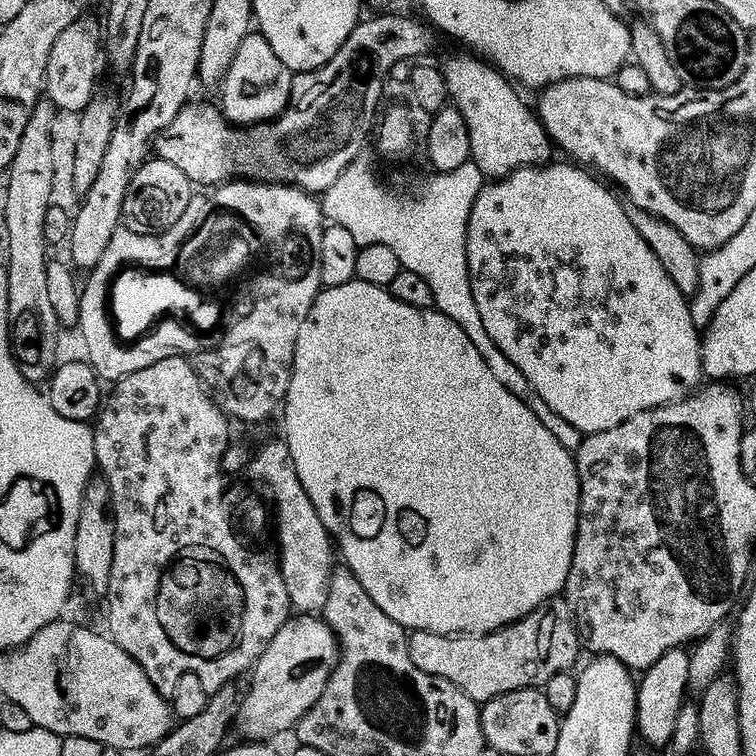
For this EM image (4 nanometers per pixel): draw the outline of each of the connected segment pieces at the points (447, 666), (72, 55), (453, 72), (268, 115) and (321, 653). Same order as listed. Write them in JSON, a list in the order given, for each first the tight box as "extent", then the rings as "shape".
[{"extent":[408,598,582,702],"shape":[[[557,598],[542,608],[534,609],[521,620],[507,624],[505,628],[483,632],[480,636],[471,634],[447,636],[412,630],[408,632],[408,649],[410,650],[410,662],[414,662],[418,670],[434,678],[454,682],[454,686],[458,686],[462,694],[466,694],[477,702],[489,700],[498,694],[506,694],[510,690],[540,688],[547,680],[554,678],[554,674],[569,671],[573,667],[571,664],[579,658],[580,652],[582,653],[580,635],[576,633],[576,623],[572,621],[572,611],[562,598]]]},{"extent":[44,18,102,114],"shape":[[[89,18],[75,20],[54,42],[44,71],[44,87],[47,99],[64,114],[80,114],[94,97],[96,75],[102,64],[102,28]]]},{"extent":[442,54,554,178],"shape":[[[467,54],[468,56],[452,56],[445,64],[442,64],[442,71],[444,74],[444,81],[446,82],[446,90],[448,91],[448,98],[451,107],[458,110],[458,114],[462,114],[462,118],[466,120],[466,130],[470,134],[470,159],[476,163],[478,170],[482,170],[485,178],[499,178],[510,175],[514,170],[519,168],[531,168],[538,164],[549,163],[553,159],[554,145],[552,140],[548,137],[548,132],[544,128],[544,123],[540,121],[539,115],[535,111],[528,109],[528,104],[515,92],[513,81],[509,80],[499,68],[493,66],[491,63],[485,62],[477,55]]]},{"extent":[218,30,293,126],"shape":[[[252,30],[246,38],[242,38],[242,46],[238,46],[238,54],[234,54],[234,62],[226,70],[222,83],[219,85],[220,100],[218,107],[224,116],[237,126],[259,124],[275,120],[290,98],[293,72],[274,54],[270,42]]]},{"extent":[234,614,340,742],"shape":[[[292,614],[288,621],[270,638],[264,645],[262,654],[257,658],[251,669],[252,681],[248,684],[248,692],[243,693],[238,705],[238,715],[234,721],[235,727],[240,727],[240,732],[245,741],[268,742],[271,736],[279,732],[295,729],[297,722],[318,702],[330,674],[336,669],[336,660],[340,657],[340,645],[336,643],[336,635],[330,630],[330,626],[316,614]]]}]

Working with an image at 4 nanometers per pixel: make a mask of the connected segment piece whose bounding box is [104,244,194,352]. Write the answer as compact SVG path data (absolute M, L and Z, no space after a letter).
M176 244L176 256L172 256L168 264L120 260L120 264L112 268L112 276L108 276L108 285L104 287L104 324L108 324L108 336L112 336L112 344L116 344L116 348L128 352L128 348L136 348L136 344L144 344L148 336L160 332L164 324L176 324L176 328L181 329L184 324L188 324L186 320L182 320L182 290L194 290L194 280L192 284L178 282L174 268L182 245Z

